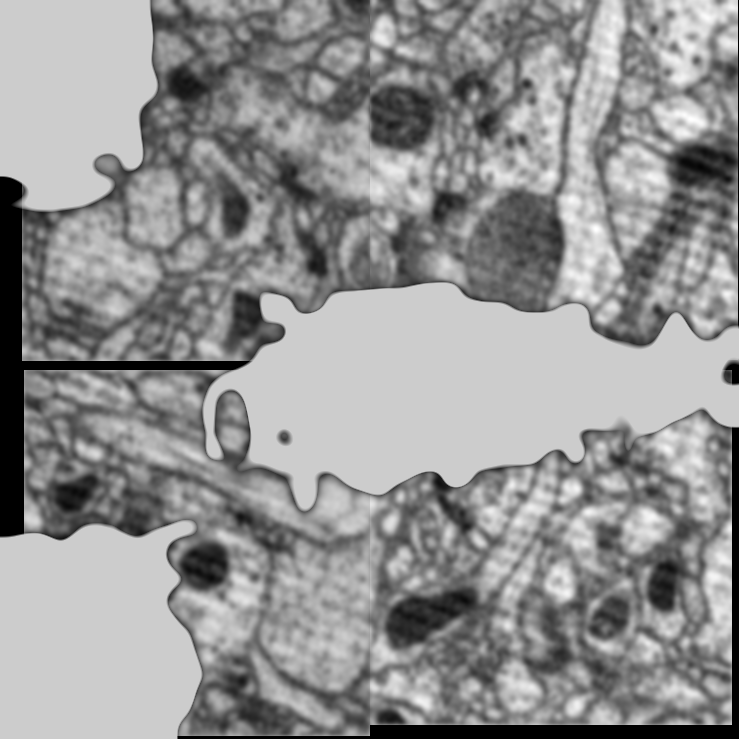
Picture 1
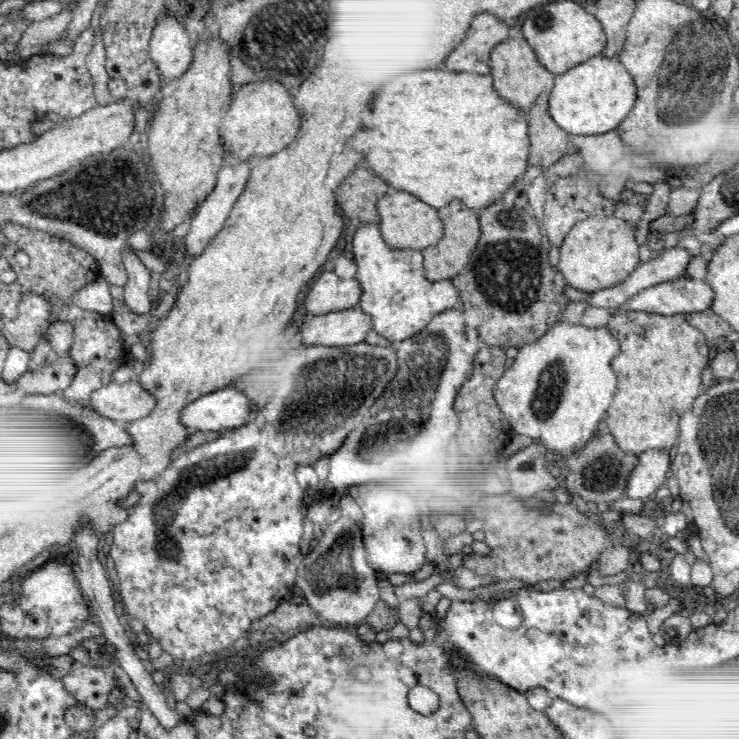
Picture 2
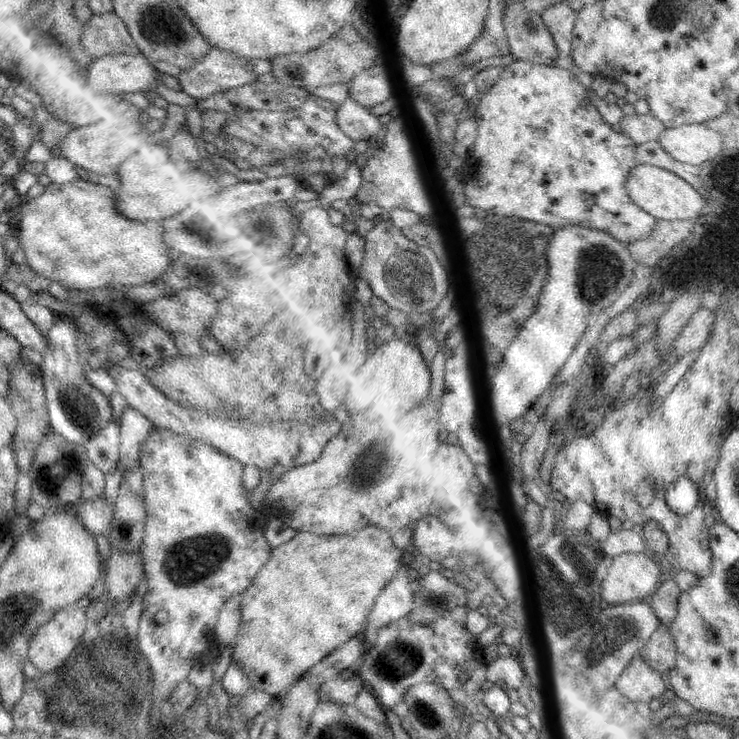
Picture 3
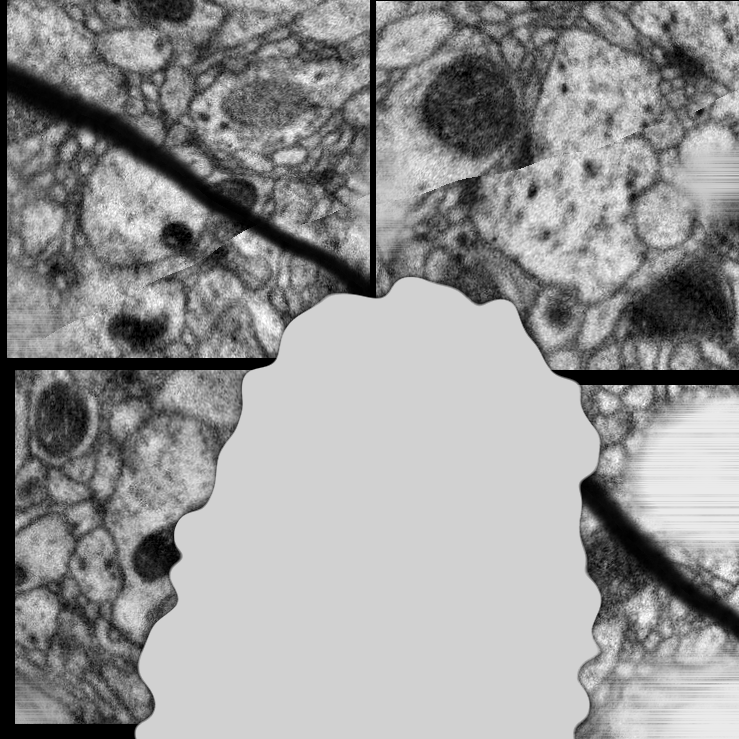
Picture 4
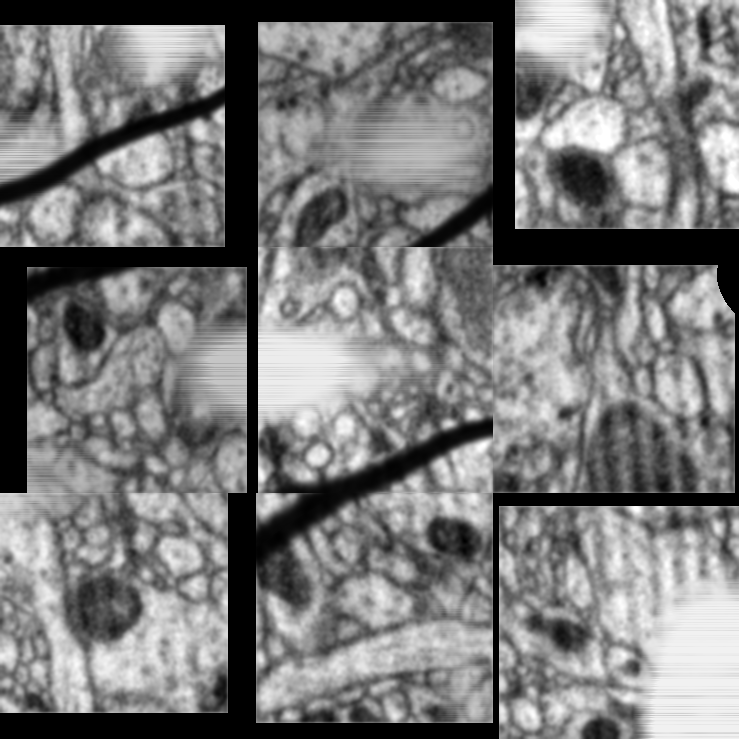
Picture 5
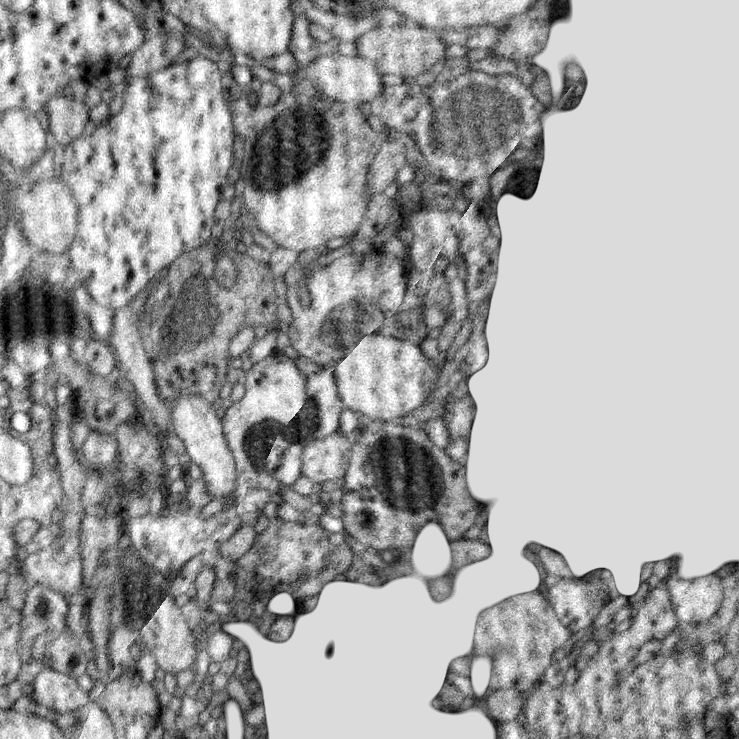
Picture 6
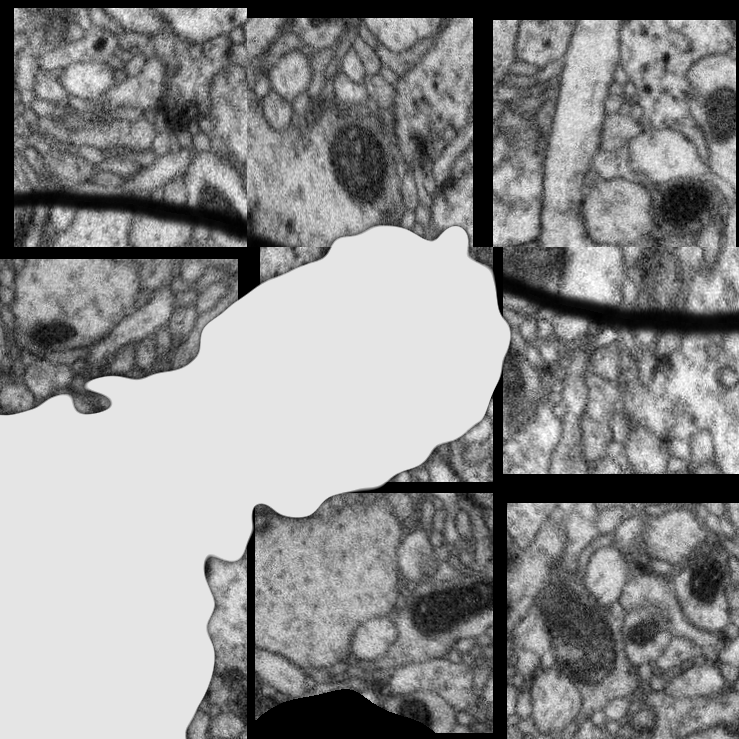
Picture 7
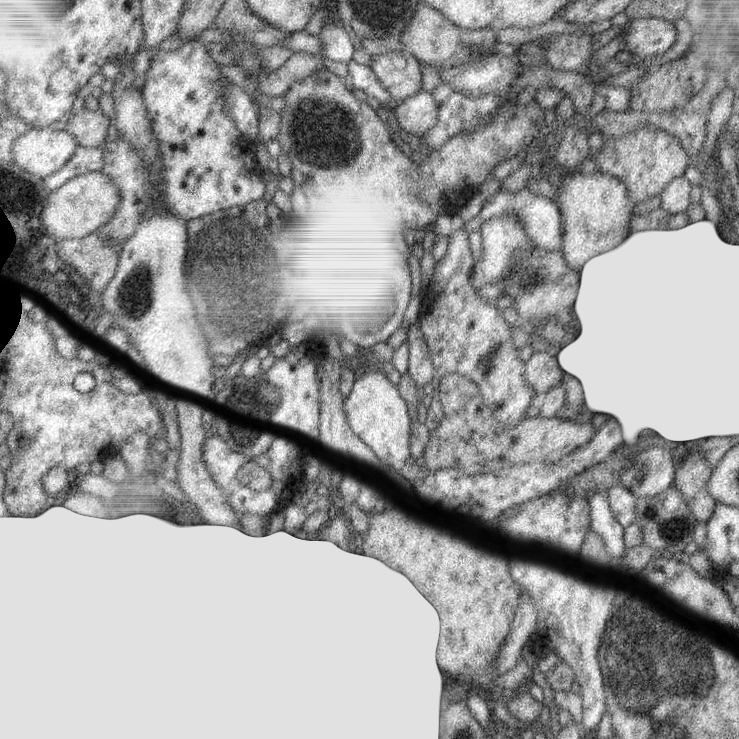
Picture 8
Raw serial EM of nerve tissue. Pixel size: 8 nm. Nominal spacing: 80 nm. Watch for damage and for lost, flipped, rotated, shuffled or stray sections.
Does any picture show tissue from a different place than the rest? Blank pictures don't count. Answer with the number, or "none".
2

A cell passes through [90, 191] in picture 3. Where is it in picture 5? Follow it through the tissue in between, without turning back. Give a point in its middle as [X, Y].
[437, 499]

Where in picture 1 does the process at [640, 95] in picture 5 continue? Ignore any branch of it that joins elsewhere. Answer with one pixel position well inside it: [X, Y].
[633, 92]

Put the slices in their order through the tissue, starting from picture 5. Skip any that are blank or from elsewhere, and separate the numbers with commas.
5, 7, 1, 8, 3, 4, 6

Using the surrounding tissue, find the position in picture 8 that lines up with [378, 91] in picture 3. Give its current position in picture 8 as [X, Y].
[388, 78]

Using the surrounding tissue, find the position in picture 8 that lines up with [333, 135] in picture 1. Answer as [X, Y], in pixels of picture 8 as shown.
[416, 164]

